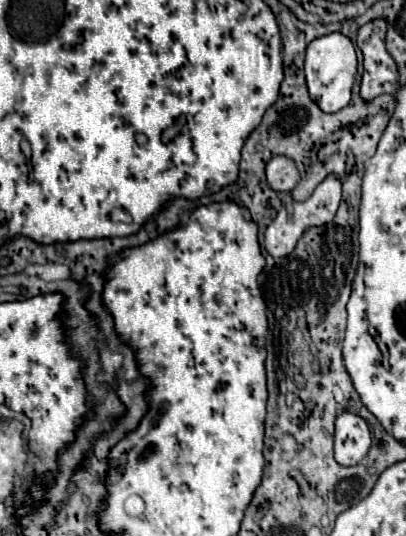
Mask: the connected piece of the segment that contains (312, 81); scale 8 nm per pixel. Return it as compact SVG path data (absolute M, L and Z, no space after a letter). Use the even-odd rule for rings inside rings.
M333 32L313 40L307 46L307 56L305 56L307 86L309 86L311 98L317 102L317 106L323 112L339 112L349 104L355 74L357 74L357 54L355 54L353 42L347 36Z

